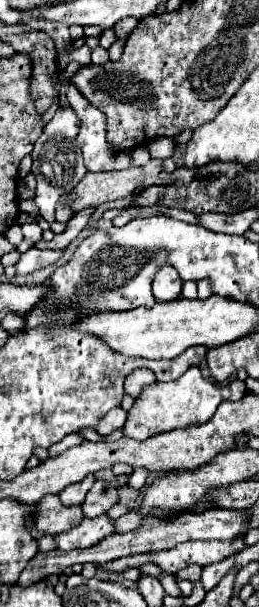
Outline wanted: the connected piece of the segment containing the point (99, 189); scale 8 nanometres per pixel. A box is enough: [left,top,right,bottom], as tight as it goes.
[71,159,163,211]

